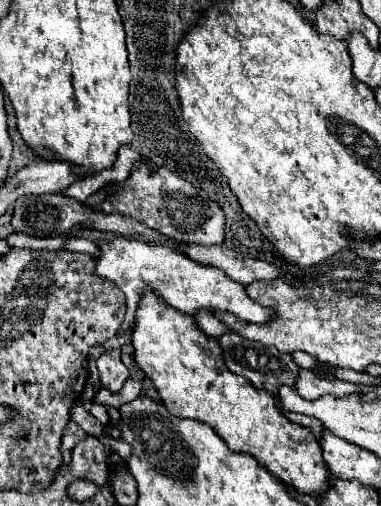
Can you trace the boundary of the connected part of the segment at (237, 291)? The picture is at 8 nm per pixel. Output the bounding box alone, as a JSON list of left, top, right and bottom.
[96,238,274,337]

